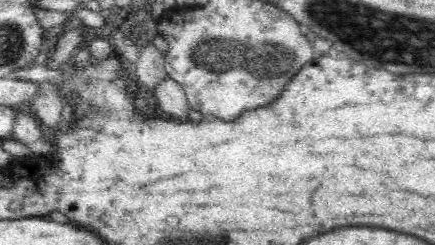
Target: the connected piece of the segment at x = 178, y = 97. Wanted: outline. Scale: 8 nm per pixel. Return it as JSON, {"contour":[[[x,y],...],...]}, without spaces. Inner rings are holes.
{"contour":[[[170,76],[165,77],[153,91],[160,108],[175,119],[189,119],[190,105],[185,90]]]}

